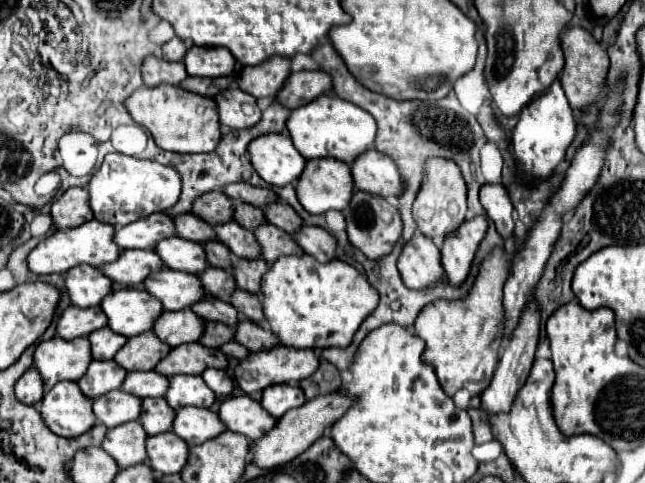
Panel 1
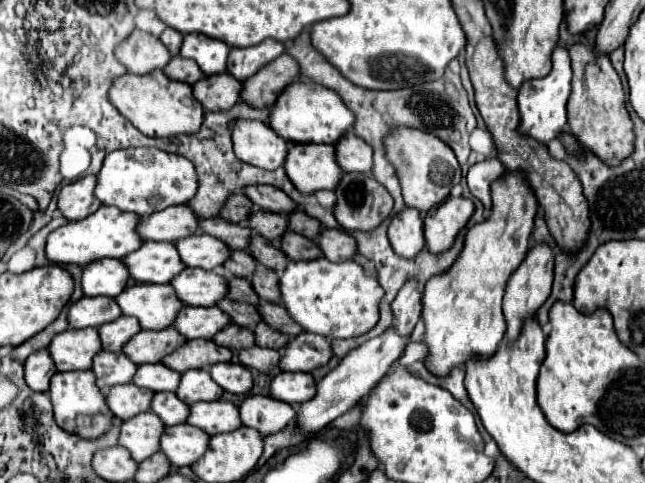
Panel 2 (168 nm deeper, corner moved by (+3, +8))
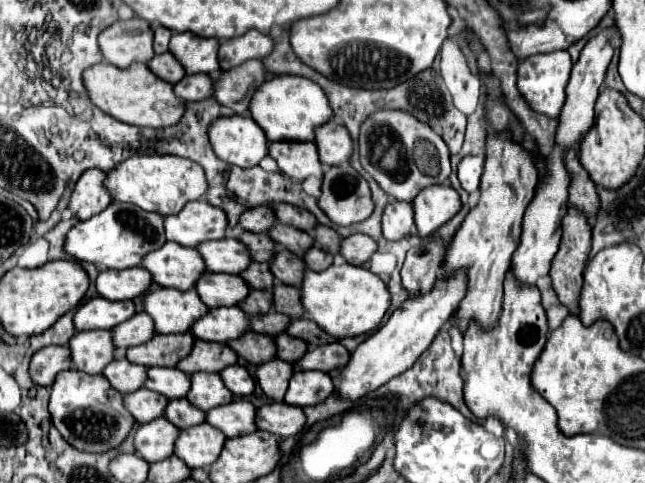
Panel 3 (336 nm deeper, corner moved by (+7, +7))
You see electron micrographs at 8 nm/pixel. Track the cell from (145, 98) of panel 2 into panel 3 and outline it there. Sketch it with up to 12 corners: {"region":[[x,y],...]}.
{"region":[[142,63],[84,71],[96,107],[128,125],[176,125],[186,103]]}

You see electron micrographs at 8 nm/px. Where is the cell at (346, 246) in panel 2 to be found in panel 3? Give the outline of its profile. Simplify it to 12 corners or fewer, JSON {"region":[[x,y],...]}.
{"region":[[350,235],[340,241],[340,257],[362,265],[376,251],[368,235]]}

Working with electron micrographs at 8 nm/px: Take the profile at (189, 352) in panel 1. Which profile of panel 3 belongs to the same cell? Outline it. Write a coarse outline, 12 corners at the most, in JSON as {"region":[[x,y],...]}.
{"region":[[196,341],[176,369],[218,373],[238,355],[224,343]]}

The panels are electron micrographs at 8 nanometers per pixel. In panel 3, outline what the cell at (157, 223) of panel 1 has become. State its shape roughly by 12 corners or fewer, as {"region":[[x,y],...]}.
{"region":[[192,201],[164,219],[168,241],[194,247],[226,235],[226,215]]}

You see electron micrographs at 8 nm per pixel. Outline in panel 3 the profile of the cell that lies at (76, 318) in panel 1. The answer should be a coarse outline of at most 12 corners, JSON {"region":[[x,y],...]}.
{"region":[[88,299],[74,313],[76,331],[114,329],[136,313],[132,301]]}

